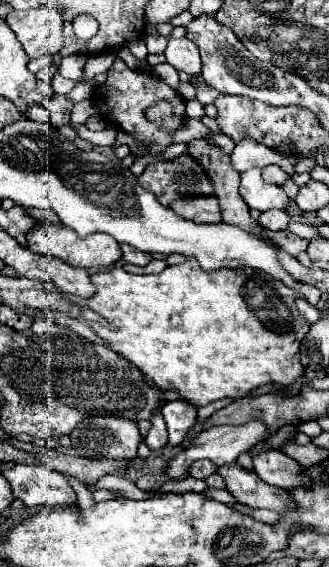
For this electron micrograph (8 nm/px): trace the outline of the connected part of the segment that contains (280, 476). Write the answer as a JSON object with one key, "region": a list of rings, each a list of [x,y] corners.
{"region":[[[264,451],[254,457],[254,471],[262,481],[290,491],[290,487],[310,487],[302,467],[282,451]]]}

